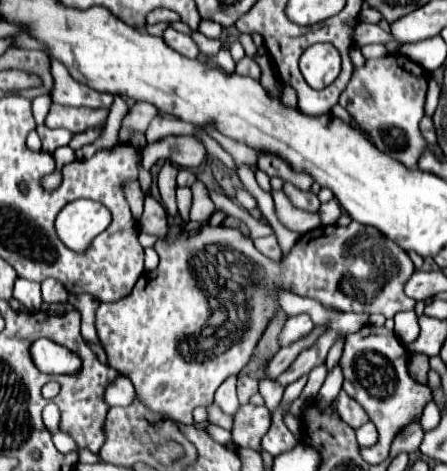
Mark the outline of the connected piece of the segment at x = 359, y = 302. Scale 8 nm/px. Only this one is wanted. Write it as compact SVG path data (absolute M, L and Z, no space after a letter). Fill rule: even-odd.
M146 196L140 228L144 232L160 234L158 242L154 244L160 256L160 264L154 272L144 272L144 276L140 276L130 296L112 304L98 306L96 334L106 350L108 366L128 374L128 378L136 388L136 396L140 404L144 404L152 412L170 414L172 420L178 420L182 424L194 424L192 410L196 406L212 404L214 392L222 384L222 380L226 380L230 374L240 374L242 368L250 362L268 320L280 312L280 304L276 296L280 284L298 296L314 298L322 306L336 308L340 312L366 312L366 314L378 312L384 314L386 318L394 318L396 312L412 310L416 304L416 300L408 298L404 294L404 288L400 286L400 282L406 282L414 274L414 264L410 256L396 242L388 240L382 232L378 232L376 228L372 230L372 226L364 226L354 220L348 226L320 226L316 230L302 234L286 258L282 258L280 262L272 262L266 260L266 256L256 250L250 238L226 226L216 226L216 228L204 226L194 236L188 238L178 236L170 240L167 219L167 211L162 203L155 201L152 196ZM210 256L230 256L230 298L214 298L216 320L220 316L222 318L230 316L230 322L226 318L226 322L216 324L214 330L208 328L210 318L214 316L212 292L218 294L220 290L226 288L222 288L222 278L218 272L220 264ZM196 270L204 270L204 284L200 282Z

